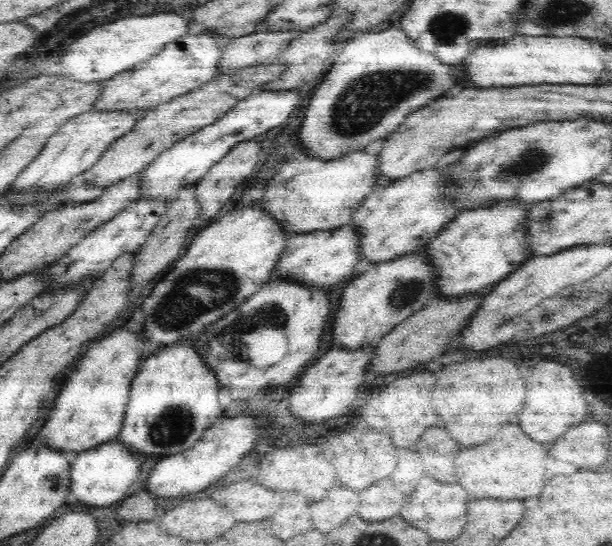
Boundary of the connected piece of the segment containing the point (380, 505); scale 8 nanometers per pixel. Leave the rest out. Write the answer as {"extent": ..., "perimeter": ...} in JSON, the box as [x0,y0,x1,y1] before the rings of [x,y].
{"extent":[358,478,406,522],"perimeter":[[[388,478],[362,490],[360,498],[362,502],[360,502],[358,514],[370,522],[396,516],[406,500],[406,496],[398,488],[394,488],[394,484]]]}

